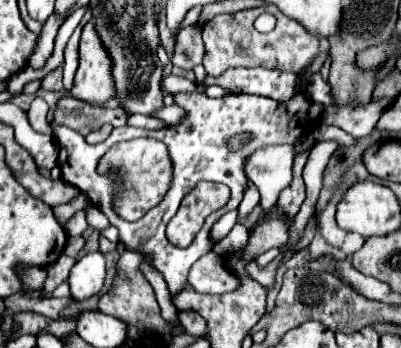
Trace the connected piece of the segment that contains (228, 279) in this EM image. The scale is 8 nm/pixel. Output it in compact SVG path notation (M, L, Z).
M207 252L205 256L199 258L199 262L191 266L189 284L197 292L225 294L225 292L237 290L241 284L241 278L237 278L233 272L225 268L221 256L217 256L215 252Z

